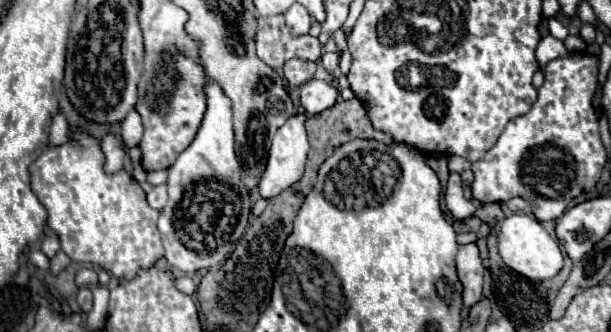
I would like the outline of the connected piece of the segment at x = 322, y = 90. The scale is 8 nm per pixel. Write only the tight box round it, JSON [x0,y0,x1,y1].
[299,79,339,115]

